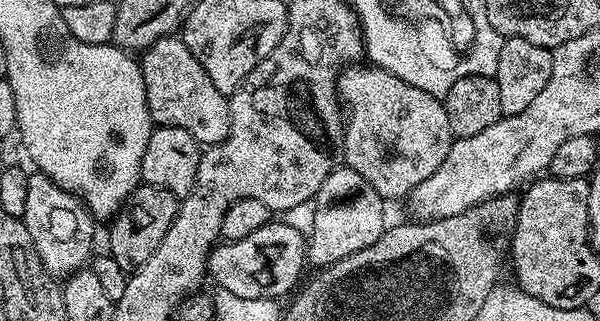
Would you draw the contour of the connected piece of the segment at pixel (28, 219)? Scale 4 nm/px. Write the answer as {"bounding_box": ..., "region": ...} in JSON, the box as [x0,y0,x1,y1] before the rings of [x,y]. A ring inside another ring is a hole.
{"bounding_box":[23,173,97,280],"region":[[[29,173],[23,219],[30,231],[30,240],[34,240],[34,248],[38,248],[42,264],[52,273],[53,278],[63,280],[75,270],[85,269],[89,265],[94,254],[92,241],[96,238],[97,223],[80,199],[54,184],[54,180],[42,173]]]}

